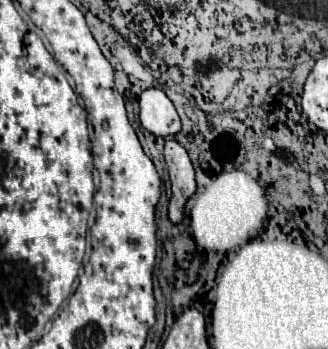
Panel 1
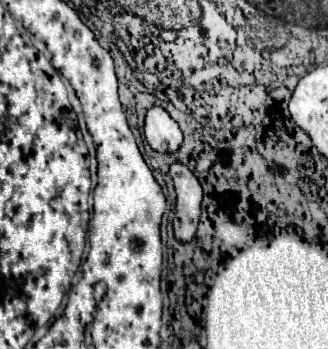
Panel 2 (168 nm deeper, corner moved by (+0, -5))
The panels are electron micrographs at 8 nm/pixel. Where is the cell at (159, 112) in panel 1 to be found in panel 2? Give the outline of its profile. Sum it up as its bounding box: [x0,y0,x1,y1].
[144,106,182,152]

